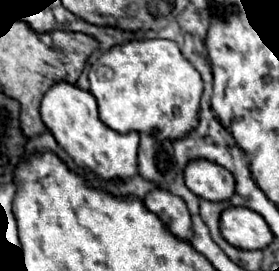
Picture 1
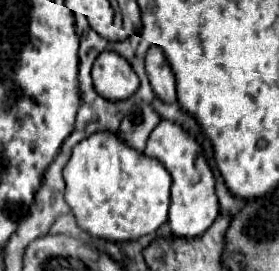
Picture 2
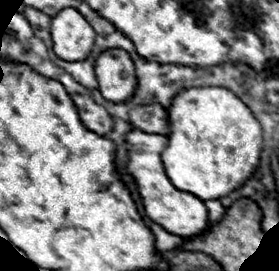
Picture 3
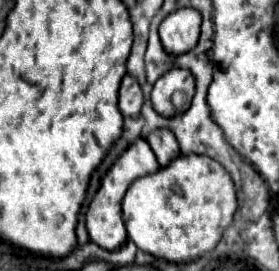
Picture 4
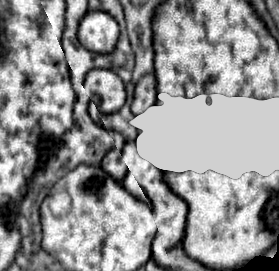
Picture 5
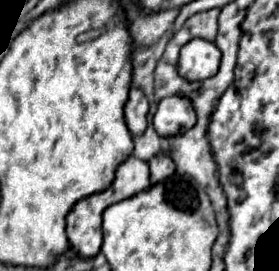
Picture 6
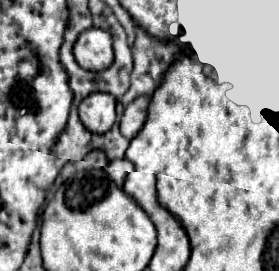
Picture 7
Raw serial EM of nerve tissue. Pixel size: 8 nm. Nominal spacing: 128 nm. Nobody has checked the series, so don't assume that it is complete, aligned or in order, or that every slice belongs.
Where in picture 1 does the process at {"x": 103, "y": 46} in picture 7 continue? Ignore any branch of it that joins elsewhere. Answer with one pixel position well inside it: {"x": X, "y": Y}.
{"x": 241, "y": 227}

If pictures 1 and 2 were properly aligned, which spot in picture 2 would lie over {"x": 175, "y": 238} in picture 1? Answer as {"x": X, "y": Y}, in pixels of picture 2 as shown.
{"x": 151, "y": 25}

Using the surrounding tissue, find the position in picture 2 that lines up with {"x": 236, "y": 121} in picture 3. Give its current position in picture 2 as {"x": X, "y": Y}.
{"x": 80, "y": 210}

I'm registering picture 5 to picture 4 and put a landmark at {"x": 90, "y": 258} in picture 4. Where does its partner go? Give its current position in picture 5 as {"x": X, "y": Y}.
{"x": 185, "y": 250}

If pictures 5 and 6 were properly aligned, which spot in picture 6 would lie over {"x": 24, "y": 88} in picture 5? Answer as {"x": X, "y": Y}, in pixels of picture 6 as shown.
{"x": 268, "y": 115}

